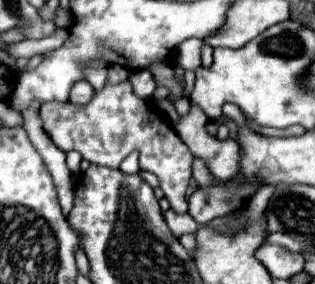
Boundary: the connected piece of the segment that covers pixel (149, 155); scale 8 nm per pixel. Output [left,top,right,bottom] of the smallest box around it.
[40,81,192,215]

